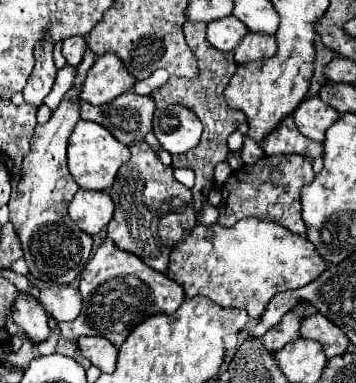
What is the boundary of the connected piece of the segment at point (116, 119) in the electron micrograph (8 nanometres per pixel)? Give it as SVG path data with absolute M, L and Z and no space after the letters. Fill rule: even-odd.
M130 90L124 96L118 96L118 100L102 104L102 108L82 102L80 116L82 120L96 122L110 130L118 142L130 144L134 140L144 140L152 130L154 110L154 100L150 96L138 96Z

